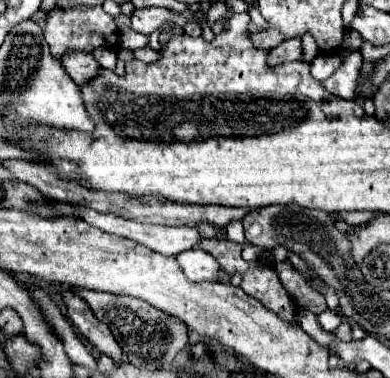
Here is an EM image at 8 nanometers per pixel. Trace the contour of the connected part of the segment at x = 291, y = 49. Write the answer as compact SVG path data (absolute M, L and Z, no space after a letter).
M289 39L285 43L281 43L279 47L271 49L269 55L267 55L267 65L269 67L275 67L279 63L285 63L285 61L295 61L295 59L301 59L303 55L303 49L301 49L301 39Z

